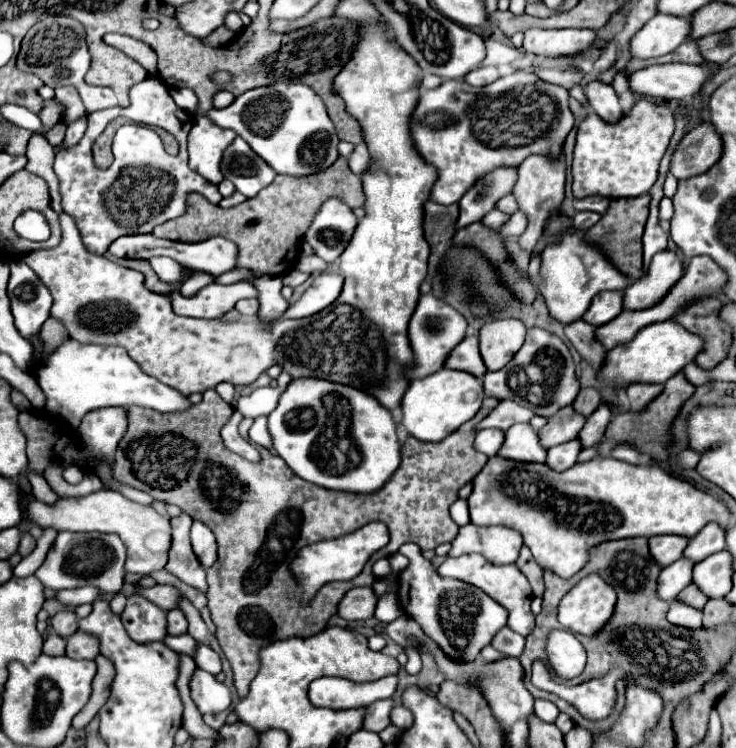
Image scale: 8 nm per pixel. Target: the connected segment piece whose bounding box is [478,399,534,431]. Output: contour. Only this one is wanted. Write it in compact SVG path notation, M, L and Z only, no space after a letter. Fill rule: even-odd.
M504 399L480 425L478 429L486 429L486 427L496 427L496 429L510 429L514 423L524 423L530 421L534 417L534 413L510 399Z

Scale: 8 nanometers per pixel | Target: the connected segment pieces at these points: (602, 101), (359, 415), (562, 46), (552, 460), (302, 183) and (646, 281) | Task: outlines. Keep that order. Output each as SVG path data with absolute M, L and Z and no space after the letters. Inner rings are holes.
M590 83L590 87L584 89L590 107L594 109L594 113L598 117L602 117L606 123L616 123L618 119L622 119L624 109L620 107L618 95L614 93L614 89L606 83Z
M294 379L282 393L278 407L268 415L268 431L272 435L274 451L288 463L288 467L304 481L326 489L374 493L400 465L400 441L396 437L396 425L390 411L380 407L370 395L332 381ZM348 409L350 413L346 413ZM326 429L328 437L318 445ZM344 437L354 443L356 453L346 455L348 461L344 467L336 467L332 449L338 447L338 441Z
M586 28L528 29L524 33L526 53L538 57L574 57L589 49L596 40L593 30Z
M580 439L566 441L566 443L558 445L558 447L550 447L546 465L550 469L554 469L554 471L566 471L566 469L570 469L578 461L578 453L580 451L582 451Z
M278 175L274 183L262 189L256 197L246 199L244 203L232 209L222 209L202 199L202 195L194 195L188 211L178 219L158 225L154 229L154 235L186 243L206 241L210 237L222 235L240 247L238 267L252 269L260 275L282 275L288 269L296 267L300 253L298 245L312 217L314 209L312 209L312 191L308 191L308 177Z
M662 251L654 255L646 275L638 279L634 285L628 285L624 291L624 309L636 311L646 309L664 299L674 281L678 281L684 273L684 263L674 251Z

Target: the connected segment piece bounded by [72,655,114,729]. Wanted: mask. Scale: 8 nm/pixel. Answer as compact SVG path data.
M98 655L96 665L98 665L98 673L96 673L94 683L92 683L90 701L72 719L74 729L84 729L96 717L96 713L102 709L102 705L106 703L106 699L110 695L110 685L112 685L112 679L114 679L114 665L110 665L110 659L106 659L104 655Z

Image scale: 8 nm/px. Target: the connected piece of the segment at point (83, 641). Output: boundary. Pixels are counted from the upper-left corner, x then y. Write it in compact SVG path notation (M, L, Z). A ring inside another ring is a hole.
M76 631L70 639L68 639L68 647L66 647L66 655L70 655L72 659L94 659L98 655L98 637L94 635L86 635L84 631Z

